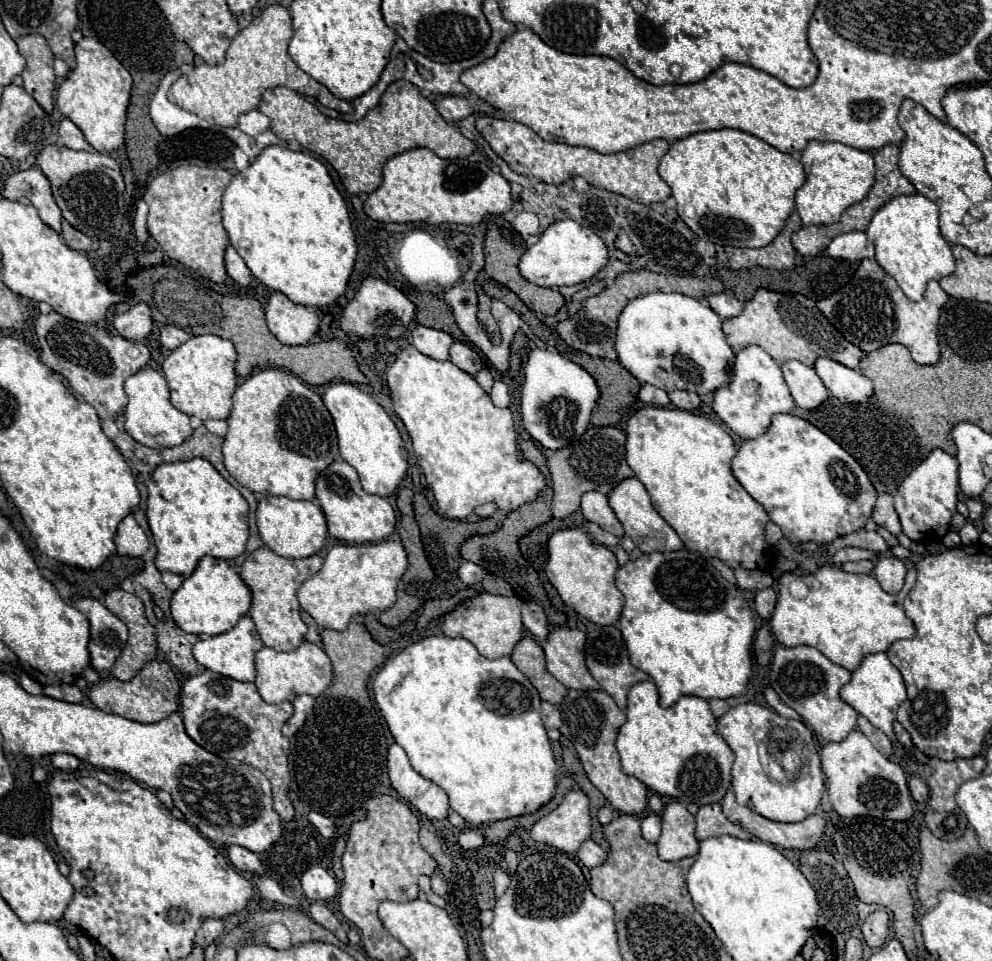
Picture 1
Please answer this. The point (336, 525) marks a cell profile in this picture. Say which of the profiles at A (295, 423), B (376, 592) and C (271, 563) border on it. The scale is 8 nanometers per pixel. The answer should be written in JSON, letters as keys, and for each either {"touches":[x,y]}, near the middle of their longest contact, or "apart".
{"A":{"touches":[318,476]},"B":{"touches":[368,542]},"C":"apart"}

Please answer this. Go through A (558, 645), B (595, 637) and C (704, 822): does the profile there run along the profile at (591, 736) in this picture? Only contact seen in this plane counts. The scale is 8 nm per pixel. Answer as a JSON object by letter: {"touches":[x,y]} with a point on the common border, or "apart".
{"A":{"touches":[583,689]},"B":{"touches":[613,699]},"C":"apart"}

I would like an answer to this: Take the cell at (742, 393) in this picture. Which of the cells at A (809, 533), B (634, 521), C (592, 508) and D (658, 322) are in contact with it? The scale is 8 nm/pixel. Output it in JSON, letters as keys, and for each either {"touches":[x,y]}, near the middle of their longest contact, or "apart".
{"A":{"touches":[768,426]},"B":"apart","C":"apart","D":{"touches":[731,374]}}

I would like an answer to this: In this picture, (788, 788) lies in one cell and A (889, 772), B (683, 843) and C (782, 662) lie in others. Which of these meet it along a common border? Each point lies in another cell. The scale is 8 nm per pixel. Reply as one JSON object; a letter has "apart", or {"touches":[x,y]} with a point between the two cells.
{"A":{"touches":[821,769]},"B":"apart","C":{"touches":[807,726]}}

